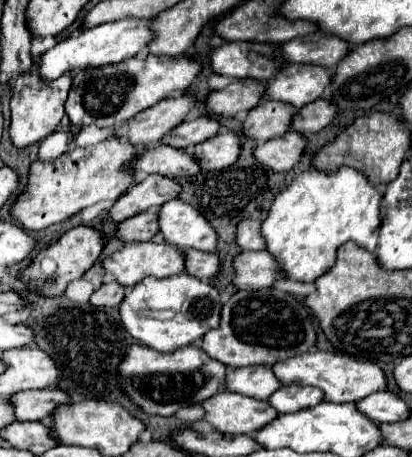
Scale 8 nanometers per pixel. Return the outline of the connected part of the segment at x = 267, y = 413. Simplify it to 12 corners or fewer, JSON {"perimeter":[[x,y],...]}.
{"perimeter":[[233,391],[203,403],[205,421],[251,435],[279,417],[269,401]]}

